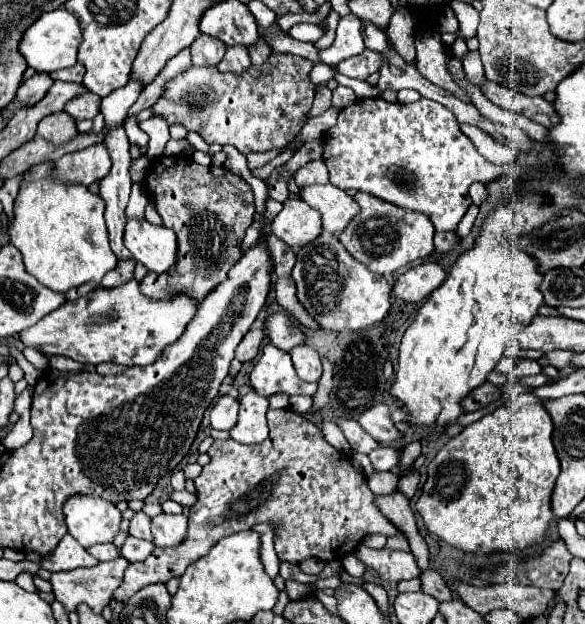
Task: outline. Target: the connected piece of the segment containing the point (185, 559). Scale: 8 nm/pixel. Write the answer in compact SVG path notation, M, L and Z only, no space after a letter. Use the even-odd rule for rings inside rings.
M270 409L268 411L268 427L270 427L270 441L260 445L240 445L234 439L228 441L214 441L210 447L212 461L204 467L204 471L194 479L198 489L198 503L190 509L188 521L188 537L178 547L156 547L154 553L142 563L130 563L124 575L124 583L116 589L114 599L126 603L140 587L150 583L166 583L168 579L182 575L186 567L200 557L204 557L212 545L218 543L220 537L250 529L256 523L280 521L280 533L274 537L276 553L280 561L300 563L302 559L316 557L322 561L334 561L344 557L346 553L354 551L364 537L380 533L384 537L402 535L374 505L374 495L366 485L364 475L360 475L352 463L346 463L344 455L338 453L326 439L320 427L312 421L304 419L302 415L290 409Z

